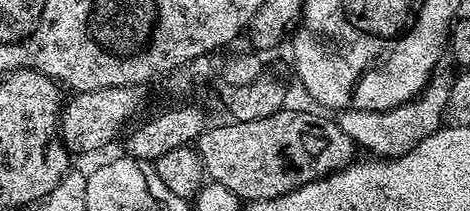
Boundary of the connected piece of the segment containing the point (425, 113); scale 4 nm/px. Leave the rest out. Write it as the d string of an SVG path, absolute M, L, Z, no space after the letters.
M439 67L431 74L423 92L418 93L411 101L385 111L365 111L348 107L337 117L341 131L345 131L345 135L349 135L349 139L353 139L360 150L368 149L371 152L368 154L376 158L403 157L410 149L417 147L417 143L429 139L429 135L444 128L445 103L449 103L452 80L452 74L447 74L443 67Z

